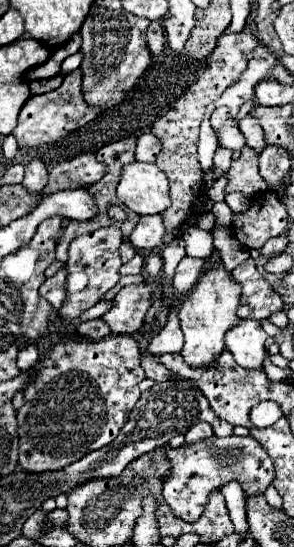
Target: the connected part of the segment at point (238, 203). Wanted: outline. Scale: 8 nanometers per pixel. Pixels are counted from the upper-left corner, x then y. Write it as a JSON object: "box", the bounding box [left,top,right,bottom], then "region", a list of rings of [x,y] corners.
{"box":[225,192,251,213],"region":[[[233,192],[225,196],[225,202],[229,205],[234,213],[239,213],[249,208],[251,200],[242,192]]]}

